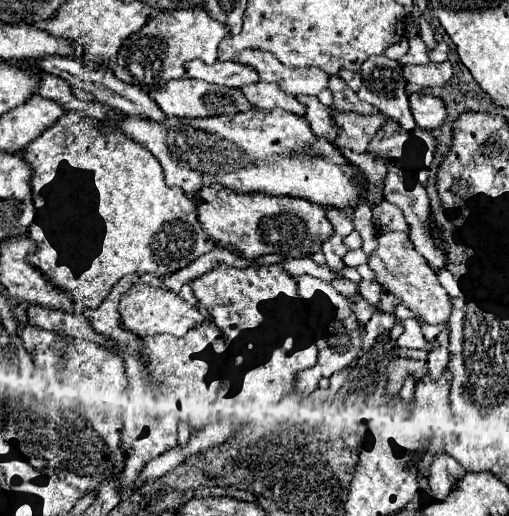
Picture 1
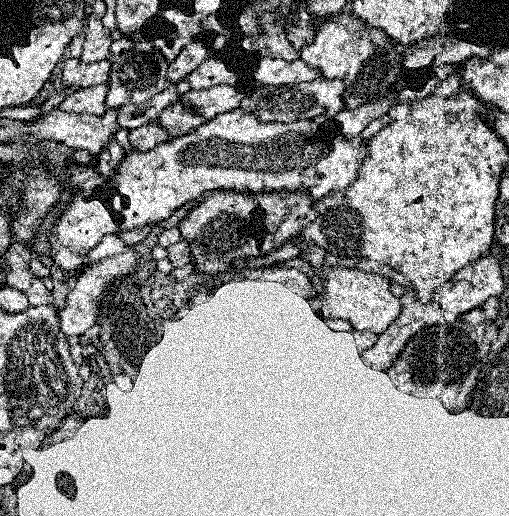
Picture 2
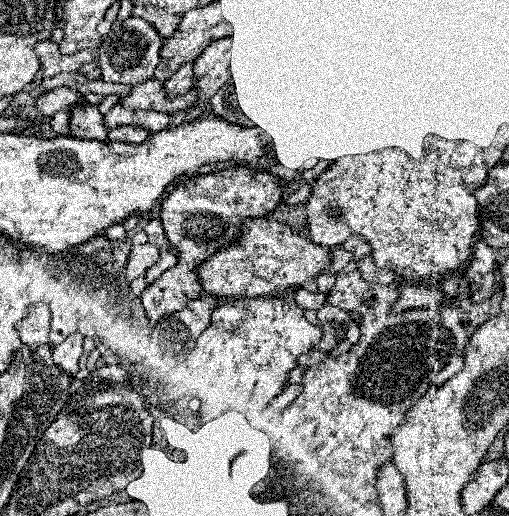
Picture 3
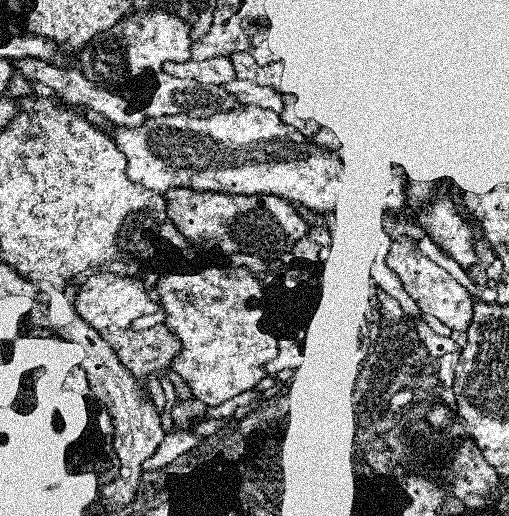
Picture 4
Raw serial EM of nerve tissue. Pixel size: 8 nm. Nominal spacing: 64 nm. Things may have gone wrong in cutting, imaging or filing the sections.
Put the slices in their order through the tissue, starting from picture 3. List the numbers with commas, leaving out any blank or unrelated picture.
3, 2, 4, 1

